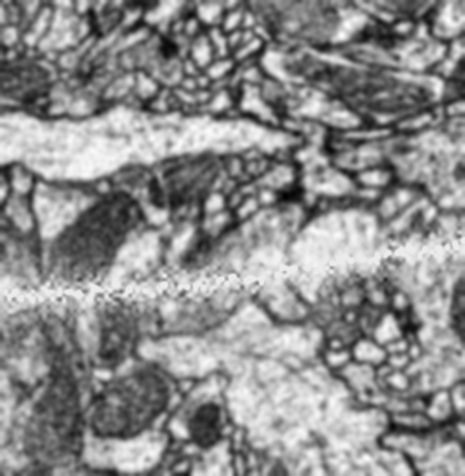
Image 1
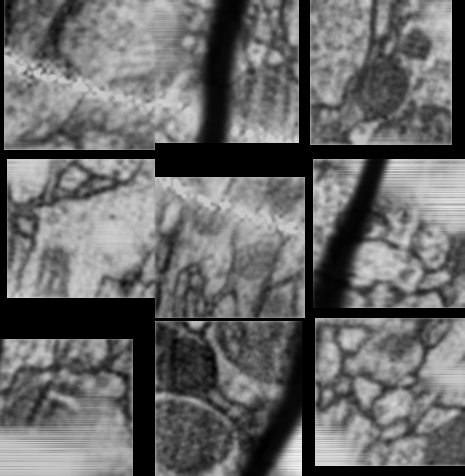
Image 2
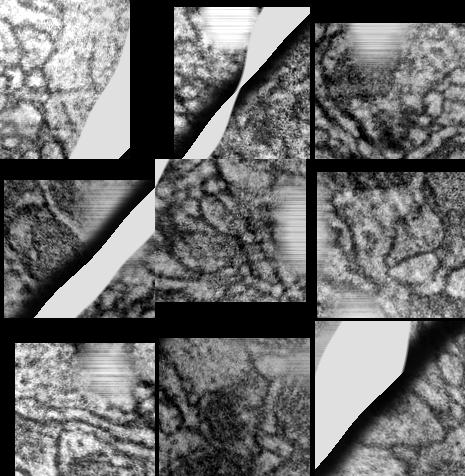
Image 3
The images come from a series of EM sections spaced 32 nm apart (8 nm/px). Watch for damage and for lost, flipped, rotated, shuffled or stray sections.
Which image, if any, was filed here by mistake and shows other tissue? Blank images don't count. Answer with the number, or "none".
2

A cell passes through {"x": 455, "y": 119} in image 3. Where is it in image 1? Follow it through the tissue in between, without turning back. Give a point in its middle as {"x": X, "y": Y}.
{"x": 389, "y": 328}

